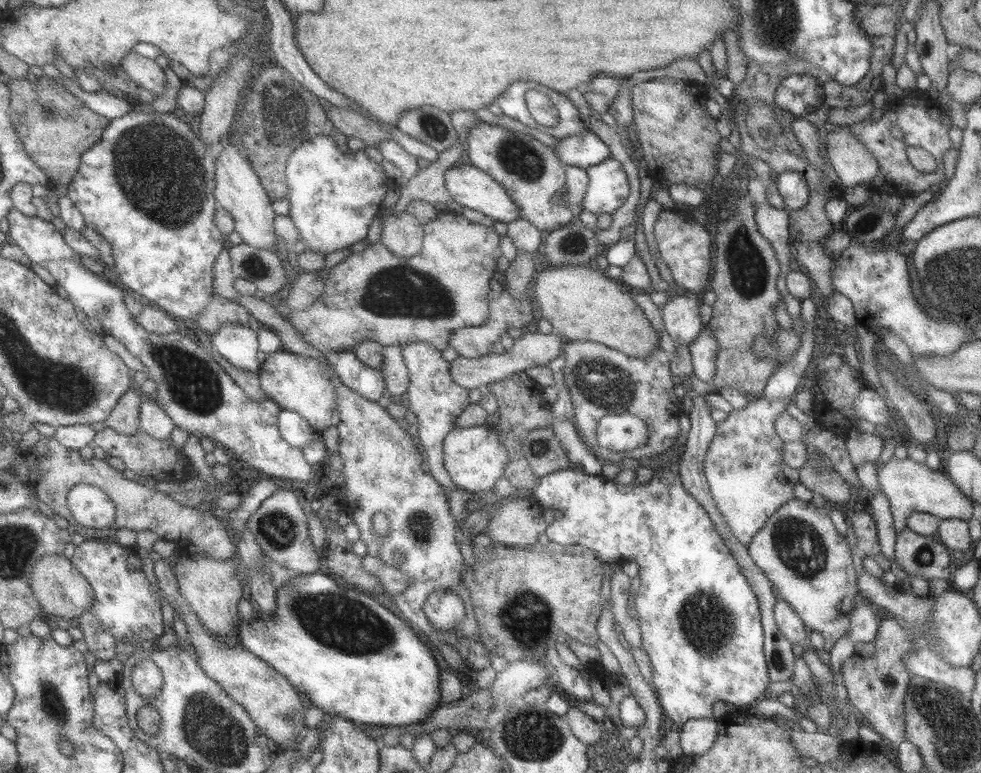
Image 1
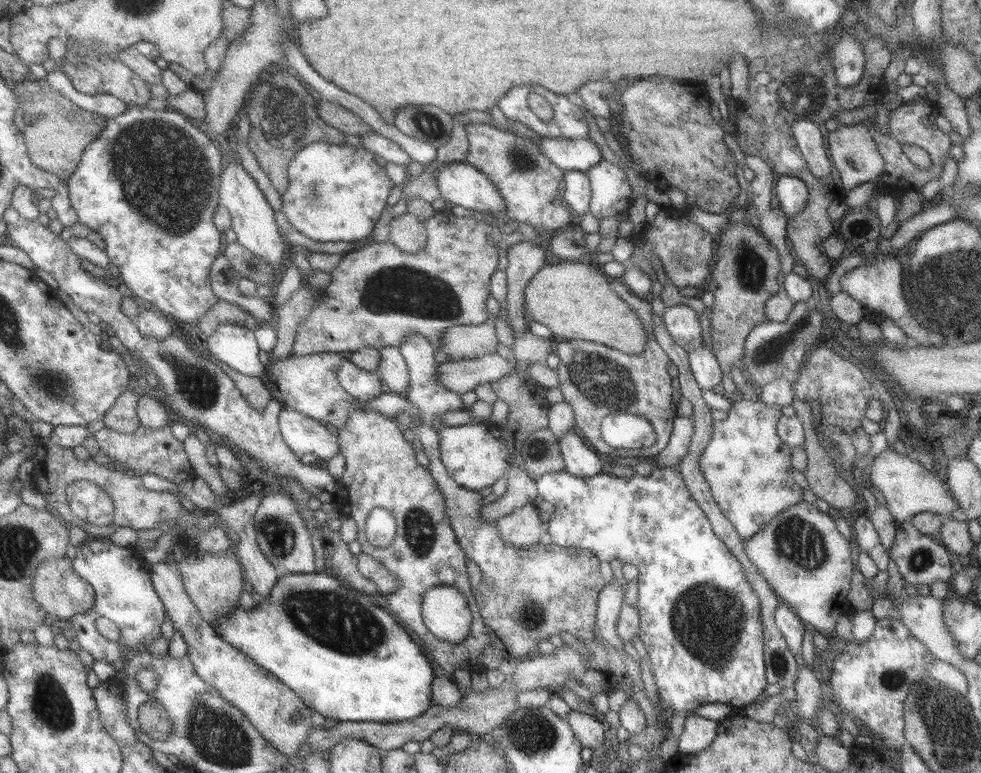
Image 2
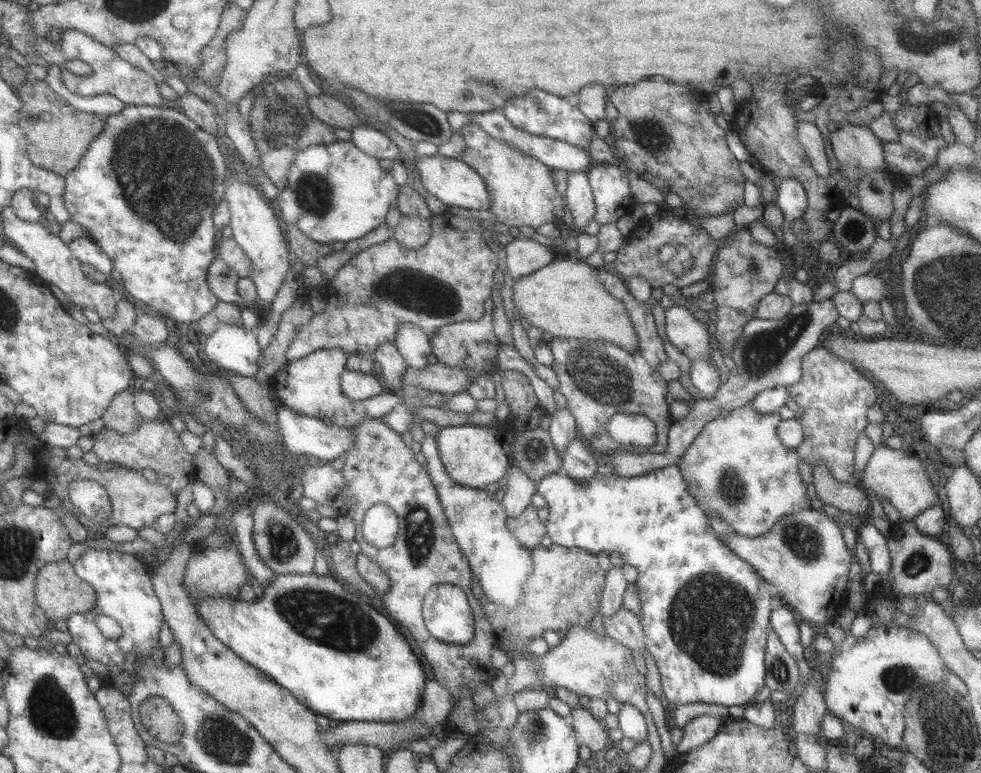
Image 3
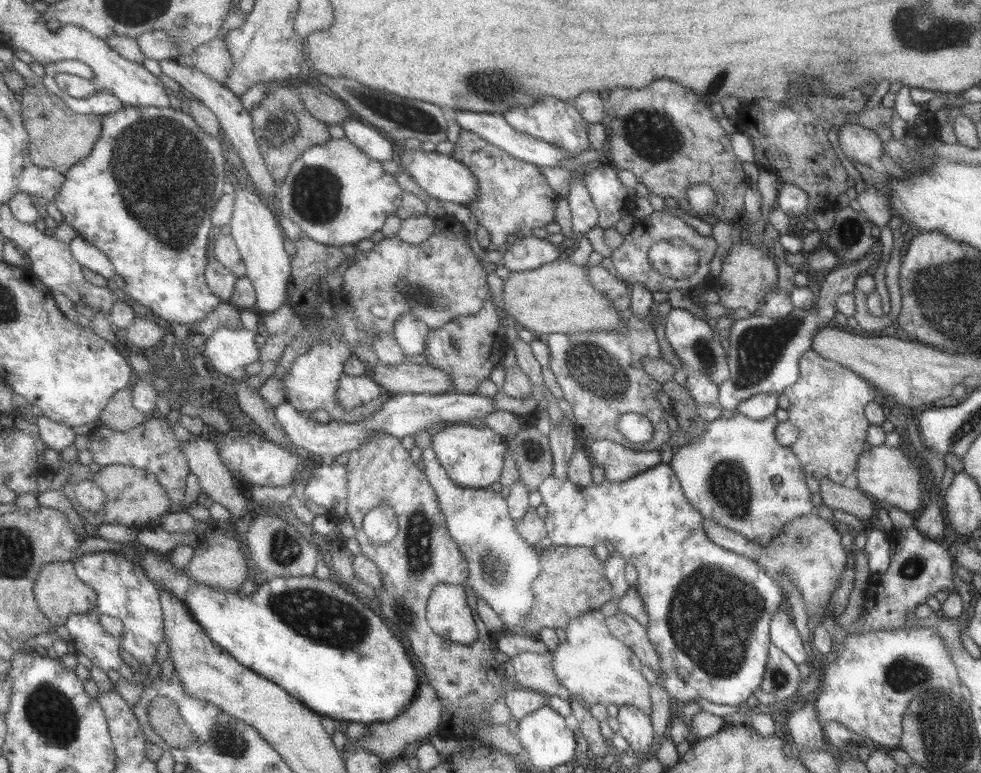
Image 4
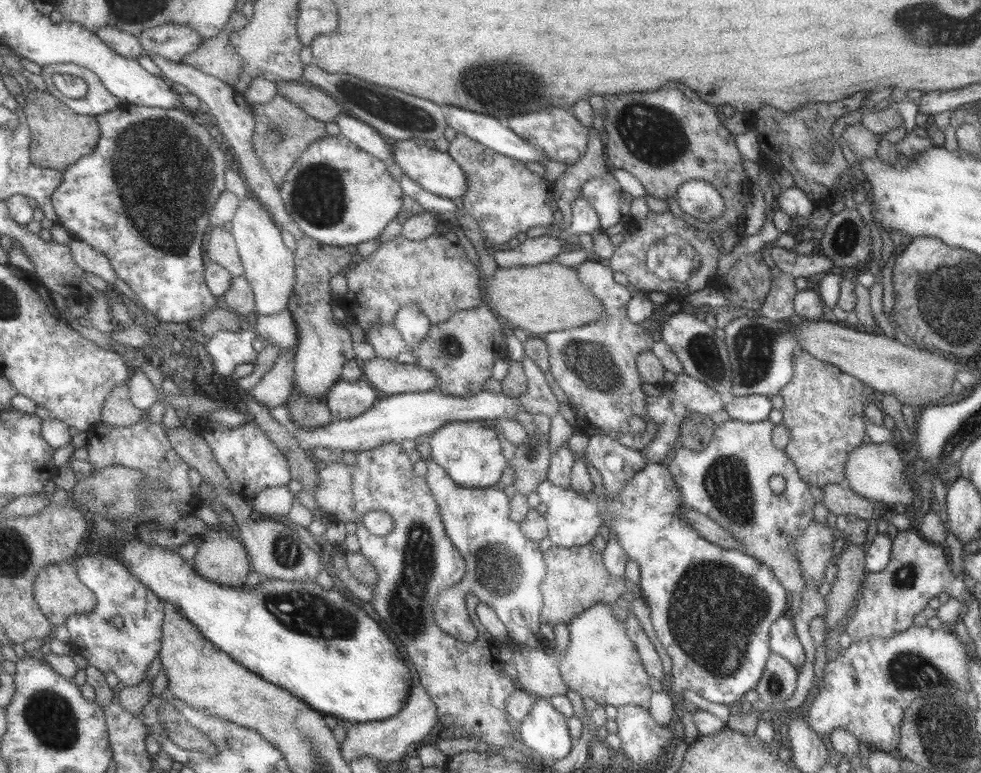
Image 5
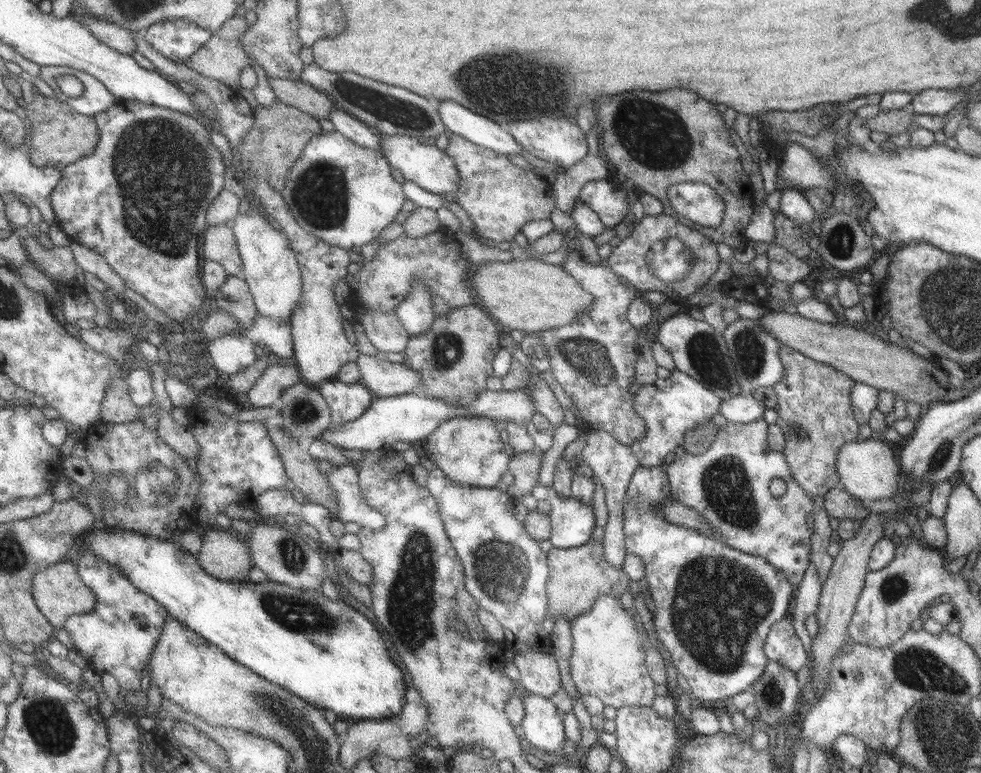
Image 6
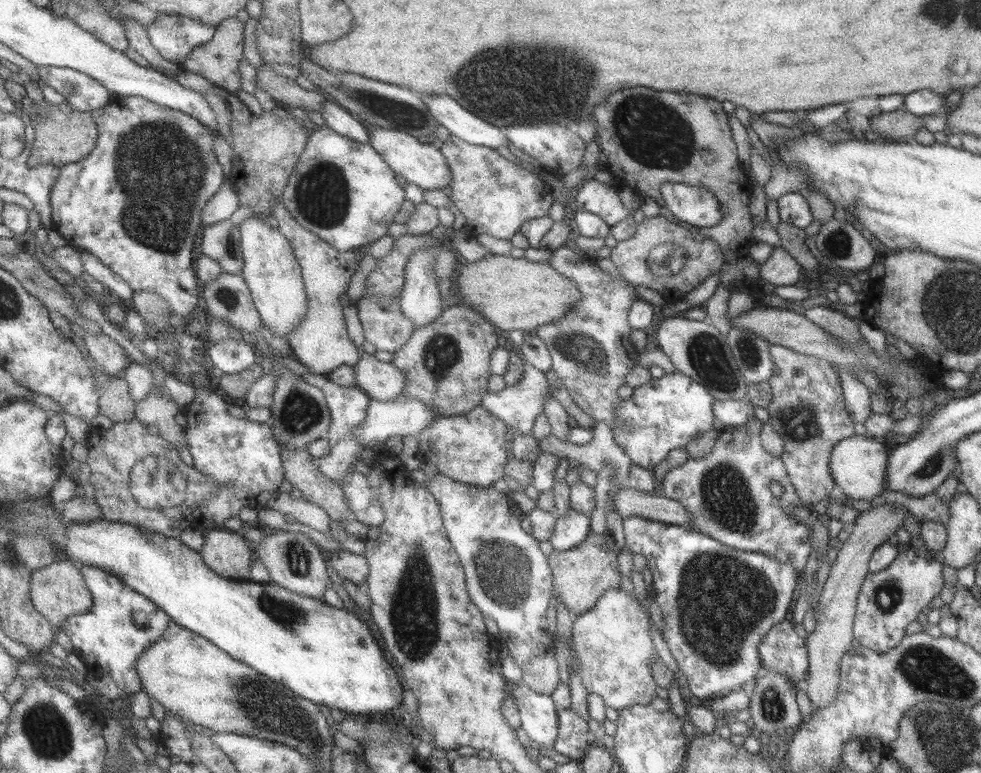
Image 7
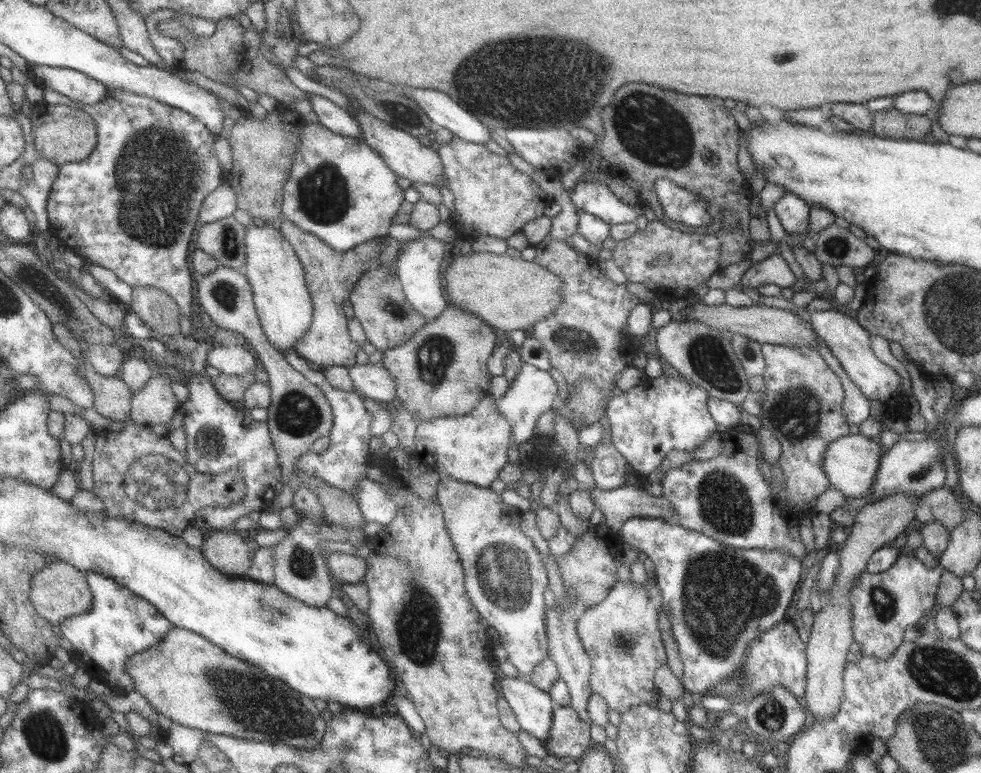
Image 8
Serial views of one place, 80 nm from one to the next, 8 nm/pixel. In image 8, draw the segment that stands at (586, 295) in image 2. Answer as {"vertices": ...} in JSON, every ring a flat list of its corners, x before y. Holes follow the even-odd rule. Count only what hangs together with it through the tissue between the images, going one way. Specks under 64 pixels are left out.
{"vertices":[[455,253,444,272,447,296,452,305,482,318,492,327,506,332,522,330,529,333,535,324,555,312,562,300,561,281,538,262,506,254]]}

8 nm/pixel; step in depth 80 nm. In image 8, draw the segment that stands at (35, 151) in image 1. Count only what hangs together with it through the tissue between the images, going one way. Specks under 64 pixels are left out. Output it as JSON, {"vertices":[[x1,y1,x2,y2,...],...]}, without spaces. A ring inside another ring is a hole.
{"vertices":[[42,102,32,107,30,121,34,127,35,144,39,152,59,166,89,158,98,145,98,124,82,108]]}

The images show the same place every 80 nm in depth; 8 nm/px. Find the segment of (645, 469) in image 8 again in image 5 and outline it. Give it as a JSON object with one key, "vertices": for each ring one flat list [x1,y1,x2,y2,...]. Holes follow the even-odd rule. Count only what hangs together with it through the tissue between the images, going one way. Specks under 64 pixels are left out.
{"vertices":[[683,373,676,374,674,382,663,384,659,388,661,396,644,394,646,418,654,422,655,427,657,427,655,440,649,446,645,446,643,450,638,451,647,463,662,463,668,450,671,450,680,441,679,427,681,427,682,421,686,419,688,414,696,413,703,417,710,416,713,412,721,410,724,403,724,398,710,386,705,386,702,382]]}

